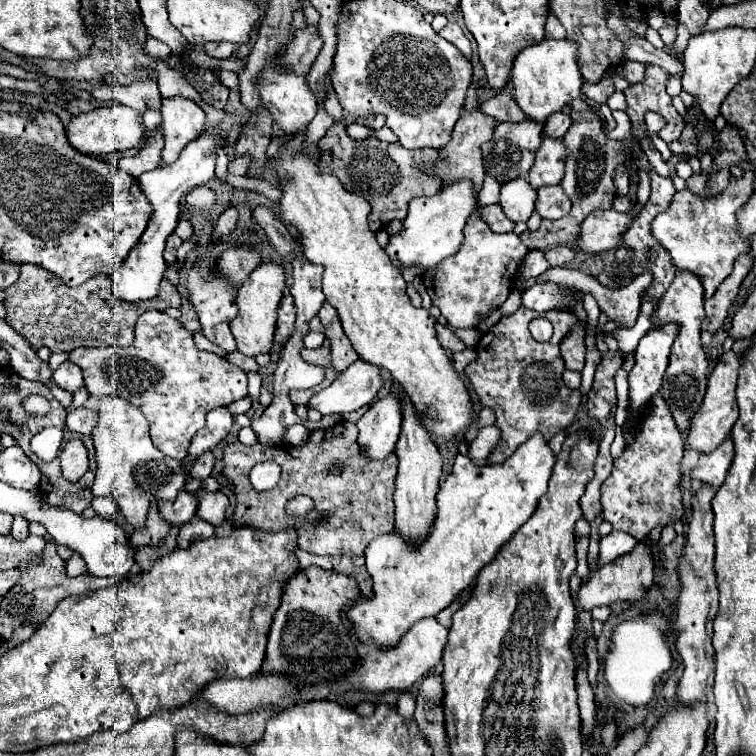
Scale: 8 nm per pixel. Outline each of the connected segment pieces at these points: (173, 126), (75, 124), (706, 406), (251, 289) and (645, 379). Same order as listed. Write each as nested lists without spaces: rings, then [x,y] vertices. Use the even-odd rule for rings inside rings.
[[[171,97],[161,101],[163,113],[163,135],[165,149],[161,153],[161,163],[171,165],[179,159],[179,153],[203,135],[205,111],[191,99]]]
[[[109,105],[109,107],[99,107],[89,113],[79,113],[77,117],[71,117],[65,133],[69,143],[79,153],[101,155],[101,153],[115,153],[115,151],[139,147],[143,137],[143,125],[141,125],[141,115],[135,109],[123,107],[123,105]]]
[[[733,351],[719,357],[713,373],[707,379],[707,393],[703,397],[703,403],[699,411],[691,417],[691,423],[687,427],[687,447],[699,453],[711,453],[717,449],[731,433],[731,427],[735,425],[739,417],[737,401],[735,401],[735,387],[737,387],[737,371],[739,371],[739,357]]]
[[[263,263],[237,289],[235,303],[239,307],[239,313],[231,323],[231,331],[233,331],[235,341],[237,341],[237,351],[241,351],[243,355],[257,357],[261,353],[271,351],[275,321],[277,321],[277,307],[279,307],[279,301],[281,301],[281,295],[283,295],[283,287],[285,287],[283,265]]]
[[[669,323],[649,331],[635,349],[635,365],[629,371],[629,409],[635,413],[645,407],[661,389],[661,379],[669,361],[669,351],[679,327]]]

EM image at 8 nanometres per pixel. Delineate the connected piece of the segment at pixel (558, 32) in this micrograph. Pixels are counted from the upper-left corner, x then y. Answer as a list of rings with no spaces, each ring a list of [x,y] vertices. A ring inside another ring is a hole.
[[[555,15],[547,17],[547,25],[545,25],[545,37],[547,39],[565,39],[565,27],[559,23],[559,19]]]

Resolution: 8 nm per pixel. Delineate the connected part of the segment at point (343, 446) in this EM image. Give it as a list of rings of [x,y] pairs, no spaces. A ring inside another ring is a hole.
[[[341,421],[329,429],[317,429],[301,447],[245,447],[239,441],[229,443],[223,455],[223,473],[233,483],[237,509],[235,521],[255,525],[261,531],[283,531],[297,527],[299,547],[313,555],[363,555],[365,547],[381,533],[391,533],[393,527],[393,485],[397,475],[397,457],[385,461],[361,459],[357,445],[357,427]],[[275,461],[281,467],[281,479],[271,491],[255,491],[249,481],[249,471],[255,463]],[[299,493],[309,493],[315,501],[315,511],[307,517],[287,517],[283,507]]]

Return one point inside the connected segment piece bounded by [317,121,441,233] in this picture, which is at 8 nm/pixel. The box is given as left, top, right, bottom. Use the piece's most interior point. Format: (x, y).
(388, 175)

